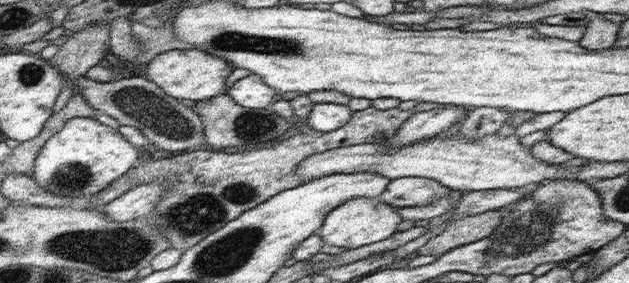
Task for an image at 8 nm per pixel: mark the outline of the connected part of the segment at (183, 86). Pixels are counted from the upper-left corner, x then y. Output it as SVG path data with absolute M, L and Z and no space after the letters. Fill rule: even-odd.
M174 49L160 53L146 66L144 76L158 85L164 93L176 99L191 99L194 102L226 93L225 85L233 70L225 59L196 49Z

